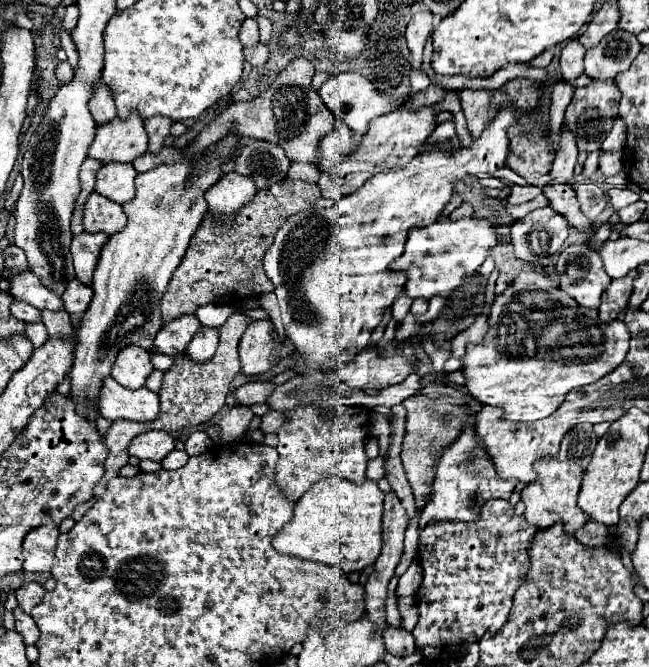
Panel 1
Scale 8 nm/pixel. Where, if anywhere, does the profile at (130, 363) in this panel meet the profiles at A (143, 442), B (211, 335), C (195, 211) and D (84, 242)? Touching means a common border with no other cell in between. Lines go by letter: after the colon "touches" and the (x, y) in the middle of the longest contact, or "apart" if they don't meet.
A: apart
B: apart
C: touches (121, 350)
D: apart

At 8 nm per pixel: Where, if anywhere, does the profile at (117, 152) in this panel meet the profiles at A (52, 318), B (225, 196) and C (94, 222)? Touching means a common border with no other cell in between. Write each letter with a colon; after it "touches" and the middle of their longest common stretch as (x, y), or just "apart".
A: apart
B: apart
C: apart

